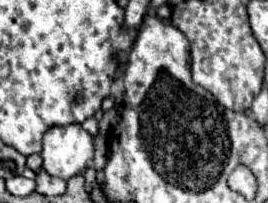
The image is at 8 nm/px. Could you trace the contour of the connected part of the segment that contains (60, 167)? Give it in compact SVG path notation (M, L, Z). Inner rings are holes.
M54 126L44 134L44 170L50 176L70 180L76 174L82 174L94 158L92 136L80 126Z

